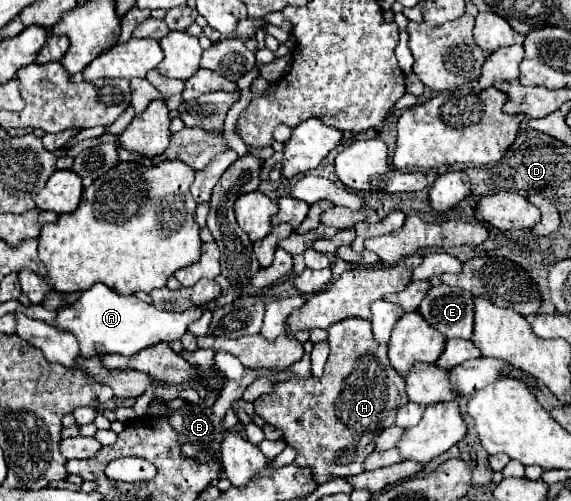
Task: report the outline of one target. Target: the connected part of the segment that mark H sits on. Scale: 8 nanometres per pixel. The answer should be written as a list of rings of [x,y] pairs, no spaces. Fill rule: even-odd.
[[[351,317],[331,325],[329,343],[331,343],[331,353],[321,377],[275,383],[275,387],[269,393],[261,395],[253,403],[257,415],[261,415],[269,425],[279,427],[283,431],[285,443],[297,449],[295,465],[311,467],[317,483],[325,483],[335,477],[349,477],[363,473],[365,471],[363,463],[367,455],[375,451],[375,443],[383,427],[391,427],[395,423],[397,409],[409,401],[405,393],[405,379],[391,367],[387,357],[387,345],[375,341],[369,321]]]

